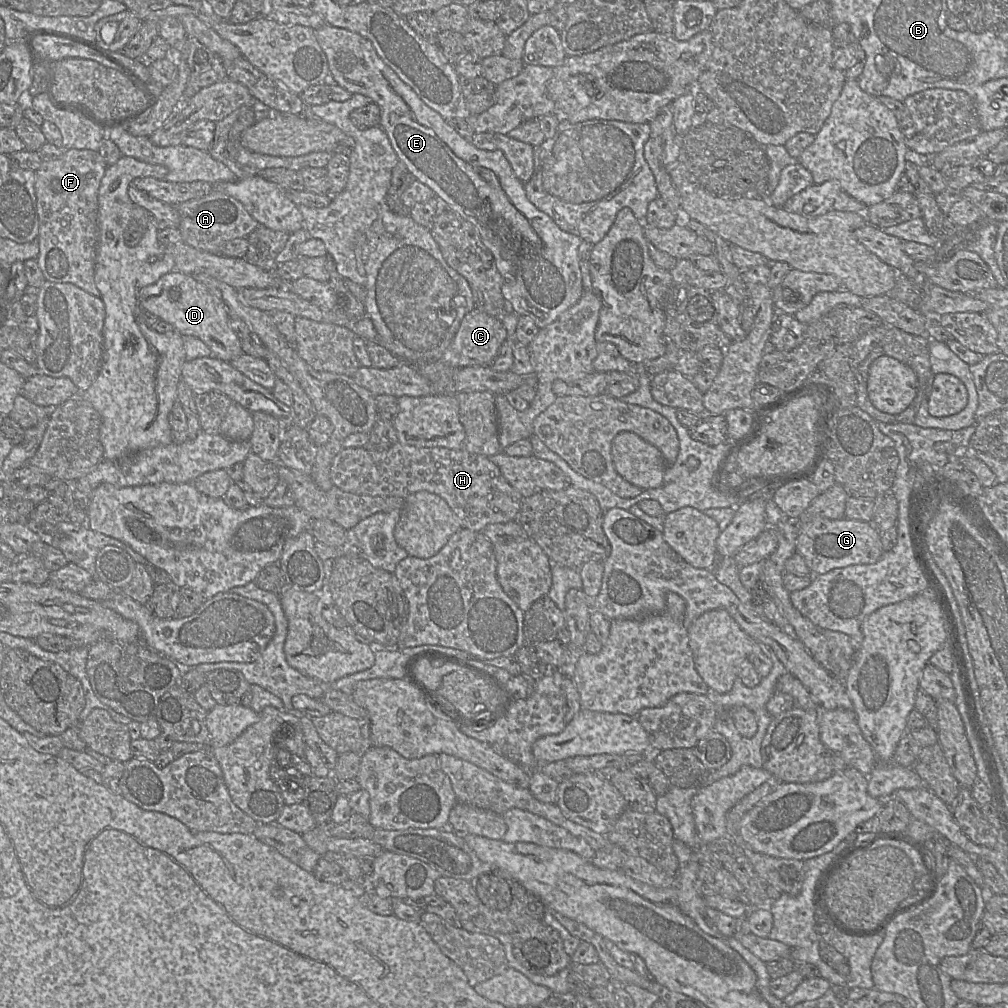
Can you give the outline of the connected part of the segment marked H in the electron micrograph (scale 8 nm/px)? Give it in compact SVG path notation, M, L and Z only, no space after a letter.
M397 442L385 451L370 451L365 447L343 448L333 459L330 479L345 492L369 496L395 496L405 499L409 494L428 491L443 498L461 521L462 527L482 531L488 524L515 520L523 496L502 475L488 456L470 453L464 448L416 447Z

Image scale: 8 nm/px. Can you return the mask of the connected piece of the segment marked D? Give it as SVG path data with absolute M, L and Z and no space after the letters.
M178 271L167 273L154 284L141 290L140 305L143 310L173 325L182 336L195 336L202 340L210 348L211 357L230 363L244 354L241 339L230 328L230 316L221 302L190 275Z

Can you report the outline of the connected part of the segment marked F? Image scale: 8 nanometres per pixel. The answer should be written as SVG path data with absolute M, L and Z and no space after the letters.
M69 149L55 160L42 161L35 171L39 221L37 256L45 280L71 283L100 297L94 281L99 240L98 192L107 164L98 151Z

